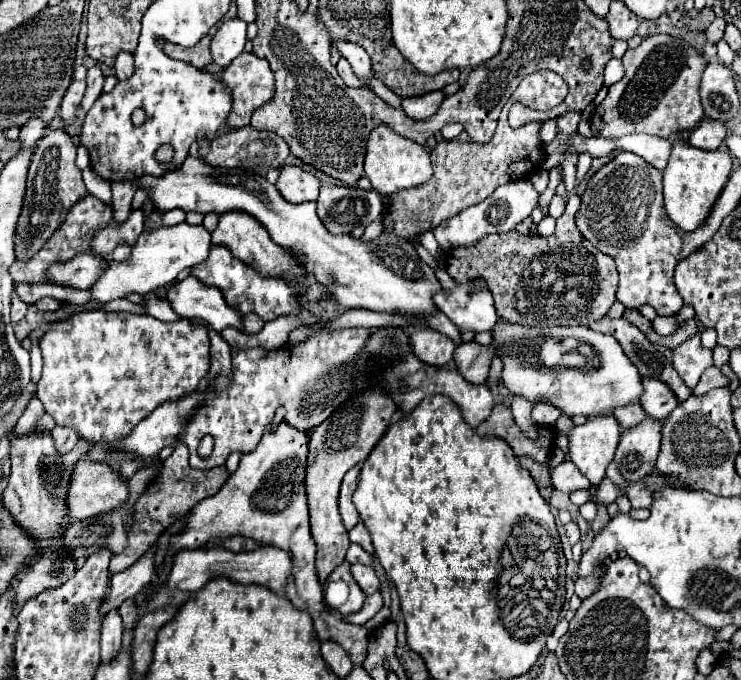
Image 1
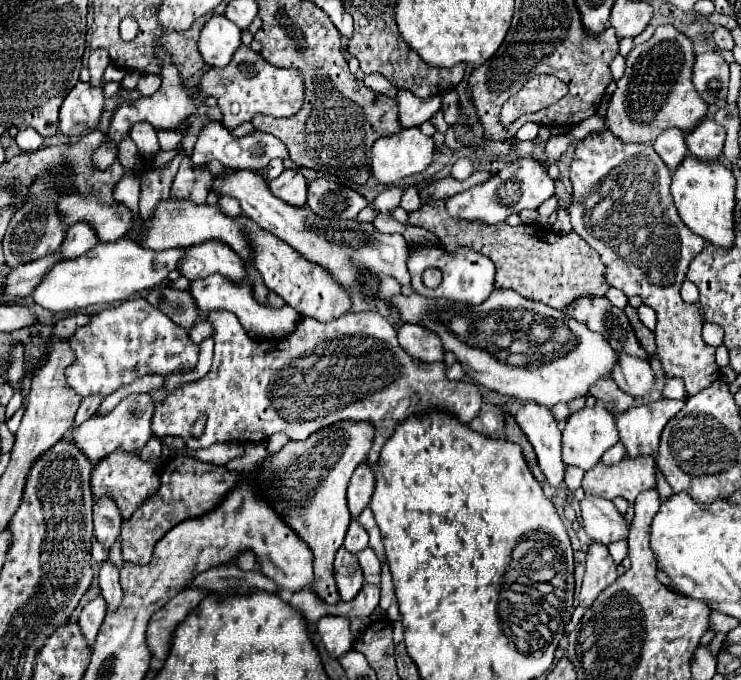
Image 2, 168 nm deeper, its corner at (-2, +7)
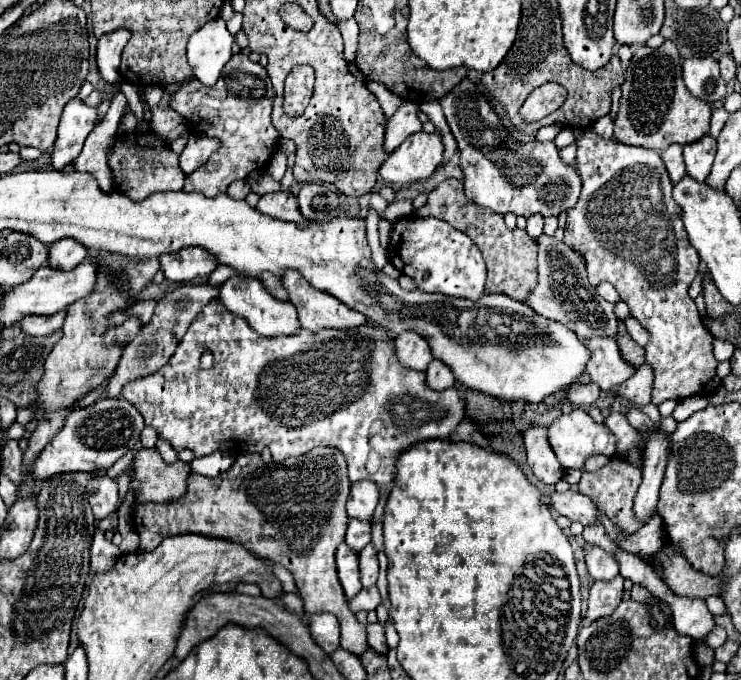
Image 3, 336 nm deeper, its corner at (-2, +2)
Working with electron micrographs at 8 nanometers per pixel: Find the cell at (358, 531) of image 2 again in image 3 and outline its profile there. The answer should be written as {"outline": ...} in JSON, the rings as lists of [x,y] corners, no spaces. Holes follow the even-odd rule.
{"outline":[[[350,519],[348,531],[346,531],[346,543],[358,553],[370,543],[370,521],[358,521]]]}

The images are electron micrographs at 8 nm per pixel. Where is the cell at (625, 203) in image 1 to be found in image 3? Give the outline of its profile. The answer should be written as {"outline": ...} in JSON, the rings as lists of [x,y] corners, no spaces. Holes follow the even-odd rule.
{"outline":[[[592,129],[584,131],[578,143],[578,173],[582,177],[582,195],[574,209],[568,211],[568,221],[564,227],[564,243],[578,251],[586,259],[588,281],[596,287],[600,281],[610,281],[620,299],[630,307],[630,315],[650,333],[650,343],[646,345],[646,363],[654,371],[652,403],[674,399],[680,401],[690,395],[700,395],[712,391],[716,385],[716,357],[712,353],[714,337],[702,325],[702,317],[696,303],[688,295],[688,287],[694,281],[700,265],[696,249],[690,247],[682,219],[670,215],[666,205],[676,205],[672,199],[672,181],[664,169],[658,151],[630,147],[618,143],[616,139],[602,139]]]}

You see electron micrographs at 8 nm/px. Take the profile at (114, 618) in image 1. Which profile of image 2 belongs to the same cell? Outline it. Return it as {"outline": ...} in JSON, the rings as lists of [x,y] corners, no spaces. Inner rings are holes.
{"outline":[[[106,560],[100,568],[100,588],[108,604],[108,612],[116,612],[122,604],[122,588],[118,584],[118,570]]]}

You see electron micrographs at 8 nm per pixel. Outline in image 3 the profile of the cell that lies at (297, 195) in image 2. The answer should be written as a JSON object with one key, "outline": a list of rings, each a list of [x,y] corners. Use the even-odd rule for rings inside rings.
{"outline":[[[280,191],[280,193],[268,193],[262,195],[256,209],[264,215],[270,215],[274,219],[282,219],[282,221],[292,221],[296,225],[313,225],[314,222],[306,221],[302,217],[302,213],[298,213],[298,203],[296,197],[288,191]]]}

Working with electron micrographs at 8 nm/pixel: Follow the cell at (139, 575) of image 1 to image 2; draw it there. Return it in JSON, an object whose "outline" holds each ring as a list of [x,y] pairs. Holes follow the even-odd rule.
{"outline":[[[98,594],[94,600],[90,600],[84,606],[84,610],[80,614],[80,626],[82,626],[82,632],[84,632],[86,640],[88,640],[88,644],[94,644],[96,634],[98,634],[98,630],[102,626],[104,614],[106,614],[106,600],[104,600],[102,594]]]}

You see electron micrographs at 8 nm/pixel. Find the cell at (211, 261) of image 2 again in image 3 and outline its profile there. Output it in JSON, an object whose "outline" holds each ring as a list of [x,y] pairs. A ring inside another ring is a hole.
{"outline":[[[186,247],[176,253],[164,253],[158,257],[158,261],[164,277],[174,283],[190,281],[194,277],[206,277],[218,267],[214,257],[208,257],[208,253],[198,247]]]}

